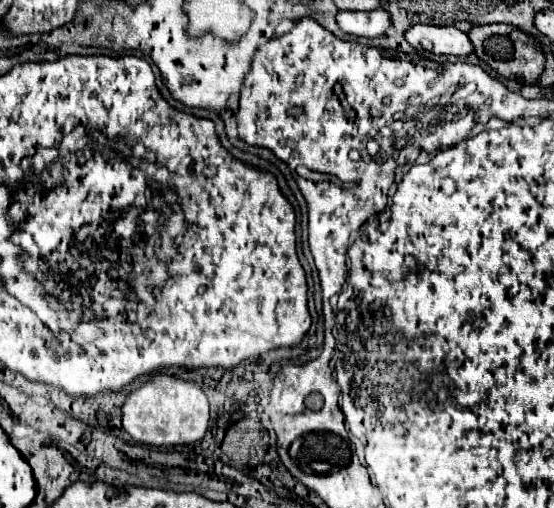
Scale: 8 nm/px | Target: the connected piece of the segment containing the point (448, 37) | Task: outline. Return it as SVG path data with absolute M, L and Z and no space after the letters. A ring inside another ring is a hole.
M414 25L406 31L406 41L418 51L430 51L438 55L468 57L474 53L474 45L468 35L456 27Z

